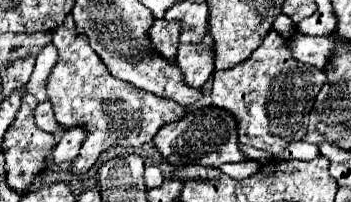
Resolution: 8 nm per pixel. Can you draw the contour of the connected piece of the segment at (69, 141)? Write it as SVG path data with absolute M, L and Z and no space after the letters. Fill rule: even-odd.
M71 128L71 130L67 130L63 134L63 138L57 142L57 146L53 148L53 152L47 158L47 162L45 162L43 168L47 170L47 168L57 166L61 162L71 162L77 156L83 138L85 138L85 130L83 128Z

